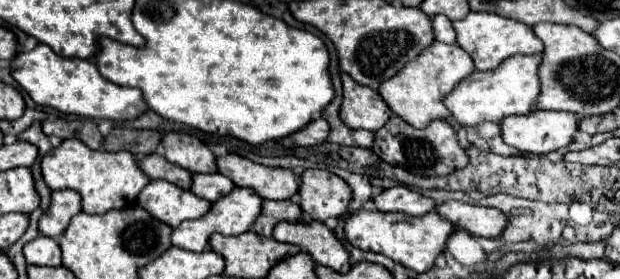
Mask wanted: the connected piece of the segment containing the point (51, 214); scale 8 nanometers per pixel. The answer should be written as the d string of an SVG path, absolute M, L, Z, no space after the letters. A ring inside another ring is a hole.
M76 190L52 192L52 206L38 222L40 232L54 240L60 240L60 236L68 228L72 216L76 216L80 212L82 212L82 198Z

